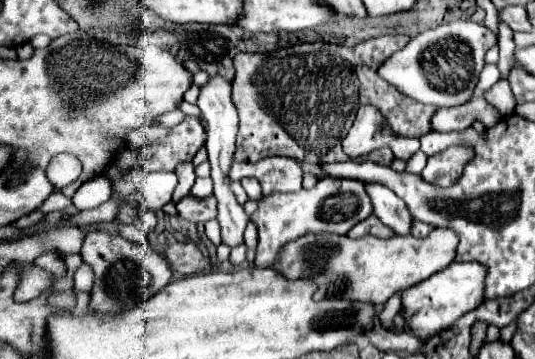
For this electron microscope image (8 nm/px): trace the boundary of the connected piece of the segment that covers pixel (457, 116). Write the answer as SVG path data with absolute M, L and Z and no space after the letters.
M482 95L472 97L470 101L450 107L450 109L440 109L432 117L432 129L434 131L464 131L466 127L472 127L474 121L480 121L486 129L494 127L502 115L494 105L490 105Z

